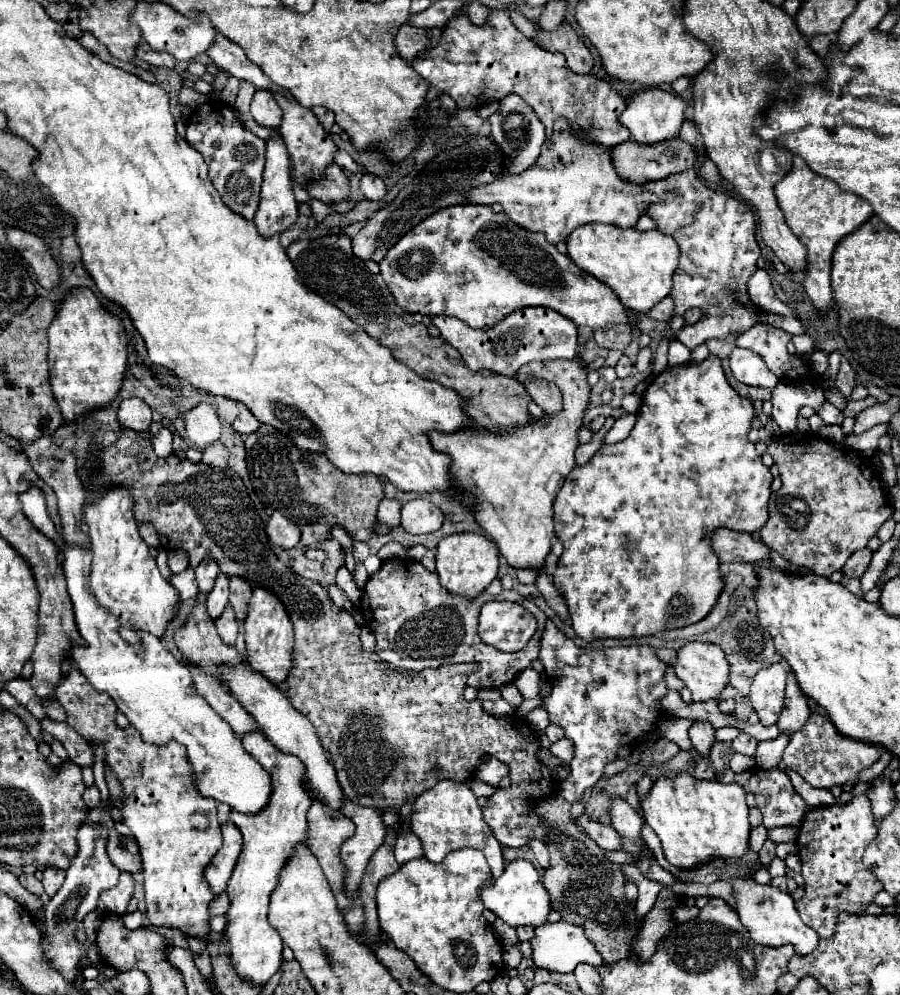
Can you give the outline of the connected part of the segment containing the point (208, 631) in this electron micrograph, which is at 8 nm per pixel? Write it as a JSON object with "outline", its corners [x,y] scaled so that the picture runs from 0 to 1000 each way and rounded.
{"outline":[[[218,598],[218,606],[209,624],[193,634],[196,650],[202,654],[204,664],[222,668],[229,676],[242,678],[242,668],[264,668],[269,660],[260,650],[251,650],[247,642],[242,642],[238,624],[229,618],[227,598]]]}

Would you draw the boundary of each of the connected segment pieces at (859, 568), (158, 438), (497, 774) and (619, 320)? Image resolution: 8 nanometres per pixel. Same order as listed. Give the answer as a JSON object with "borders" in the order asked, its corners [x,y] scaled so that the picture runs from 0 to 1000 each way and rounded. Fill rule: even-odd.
{"borders":[[[[953,552],[953,554],[940,564],[940,568],[938,568],[936,572],[938,572],[938,576],[940,576],[942,580],[956,580],[956,578],[962,574],[967,562],[969,562],[969,554],[967,554],[967,552]]],[[[180,429],[171,439],[169,439],[169,447],[176,459],[187,459],[191,455],[191,435]]],[[[538,759],[529,773],[529,781],[542,789],[553,789],[564,777],[567,777],[567,773],[562,771],[562,767],[558,767],[544,759]]],[[[507,206],[478,216],[453,232],[436,250],[431,250],[429,258],[420,266],[422,276],[444,309],[456,315],[478,319],[509,319],[527,331],[551,327],[562,317],[580,309],[611,309],[642,329],[656,329],[658,333],[682,327],[709,327],[700,321],[700,311],[687,301],[687,296],[682,296],[678,288],[673,288],[673,284],[667,284],[662,278],[642,270],[636,260],[624,256],[618,246],[609,244],[602,234],[591,234],[576,228],[558,212],[551,214],[542,206]]]]}

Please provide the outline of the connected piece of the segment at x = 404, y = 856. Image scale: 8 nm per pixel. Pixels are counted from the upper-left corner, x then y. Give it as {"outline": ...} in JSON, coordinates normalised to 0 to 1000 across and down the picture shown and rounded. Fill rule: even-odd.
{"outline":[[[447,833],[442,837],[442,845],[438,849],[438,859],[440,859],[440,865],[444,869],[447,867],[453,867],[456,863],[464,863],[464,861],[471,859],[469,849],[467,849],[467,843],[460,839],[460,835]]]}

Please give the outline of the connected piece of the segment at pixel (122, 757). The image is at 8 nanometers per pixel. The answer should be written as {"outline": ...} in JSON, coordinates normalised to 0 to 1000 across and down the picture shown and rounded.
{"outline":[[[69,662],[69,682],[62,688],[62,703],[73,715],[73,727],[84,733],[100,749],[102,753],[113,751],[116,753],[116,765],[120,773],[131,781],[136,789],[136,827],[144,831],[149,843],[156,851],[158,861],[158,879],[160,879],[160,893],[162,893],[162,920],[169,930],[187,930],[198,932],[207,940],[218,940],[227,944],[233,938],[231,930],[231,908],[238,904],[238,897],[233,895],[231,887],[224,885],[224,877],[233,863],[240,859],[240,855],[247,849],[247,837],[244,827],[240,823],[240,805],[233,801],[222,799],[216,777],[211,771],[211,765],[207,763],[207,751],[200,747],[184,747],[184,749],[171,749],[160,747],[158,739],[149,731],[133,733],[129,729],[129,713],[122,713],[124,703],[120,698],[113,698],[100,690],[96,680],[80,668],[80,662]]]}

